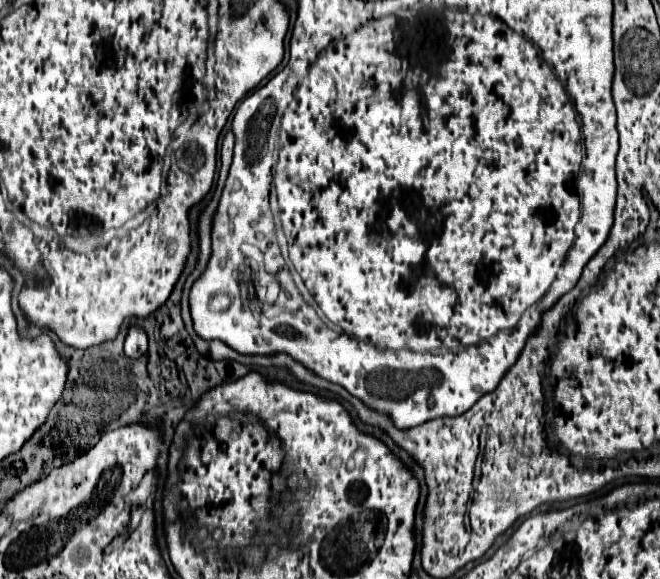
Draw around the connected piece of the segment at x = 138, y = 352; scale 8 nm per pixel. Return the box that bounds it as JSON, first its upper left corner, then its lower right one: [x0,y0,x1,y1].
[125,326,147,358]

